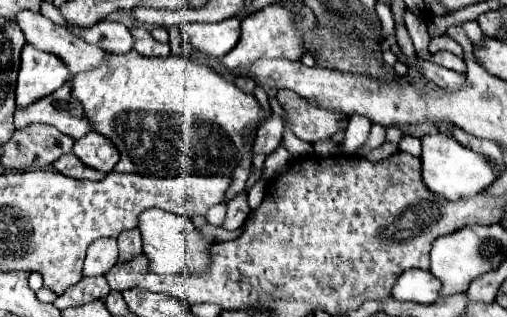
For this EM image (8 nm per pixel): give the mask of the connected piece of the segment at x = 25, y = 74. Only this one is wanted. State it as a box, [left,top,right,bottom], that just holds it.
[16,43,70,105]

